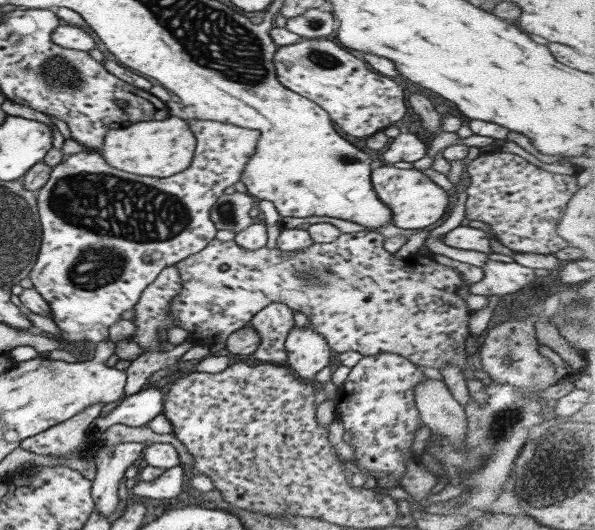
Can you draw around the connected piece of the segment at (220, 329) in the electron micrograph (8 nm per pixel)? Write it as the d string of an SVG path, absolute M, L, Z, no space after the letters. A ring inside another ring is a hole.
M366 230L353 233L341 233L337 237L337 240L333 242L325 244L313 243L313 245L302 252L284 252L277 247L267 248L266 246L258 250L246 250L246 248L239 246L234 240L223 242L215 237L207 244L204 250L201 250L201 252L193 254L192 256L187 256L187 258L181 260L181 262L174 264L179 268L179 274L181 274L183 285L181 285L179 294L171 299L171 316L173 316L173 320L177 322L179 328L187 330L189 340L195 342L195 344L199 346L211 347L214 344L219 344L219 342L226 342L230 334L248 326L250 320L259 310L263 310L263 308L269 306L269 304L273 304L273 302L283 303L291 308L292 311L299 311L301 314L307 316L310 324L309 327L313 328L315 332L319 332L322 338L327 340L327 344L332 348L334 355L349 352L351 350L359 352L362 356L373 356L382 352L390 352L405 357L417 366L427 366L427 368L441 369L445 368L445 364L455 364L455 366L459 366L459 370L461 370L465 376L470 396L475 398L475 402L477 402L481 408L487 406L487 393L485 393L485 387L483 387L485 384L477 379L471 370L467 369L469 368L467 365L469 362L467 362L468 358L467 350L465 349L465 340L467 340L467 336L469 336L470 333L469 318L471 318L472 310L469 309L465 298L462 298L461 294L459 294L459 290L461 290L463 286L469 287L469 283L463 280L463 276L461 276L458 271L455 271L449 266L437 263L431 256L420 258L415 255L413 257L407 256L407 258L397 258L395 254L391 254L391 252L385 250L384 242L385 238L381 233Z

